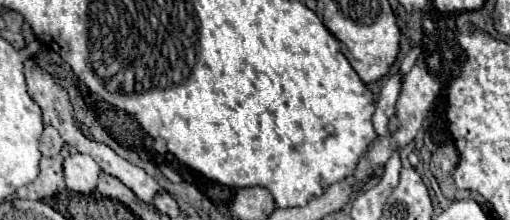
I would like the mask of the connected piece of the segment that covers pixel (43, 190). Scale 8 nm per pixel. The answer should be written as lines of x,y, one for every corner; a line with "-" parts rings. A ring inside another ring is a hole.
42,158
38,178
28,186
22,186
18,190
18,198
42,200
42,198
50,198
52,194
64,188
66,186
62,180
62,158

